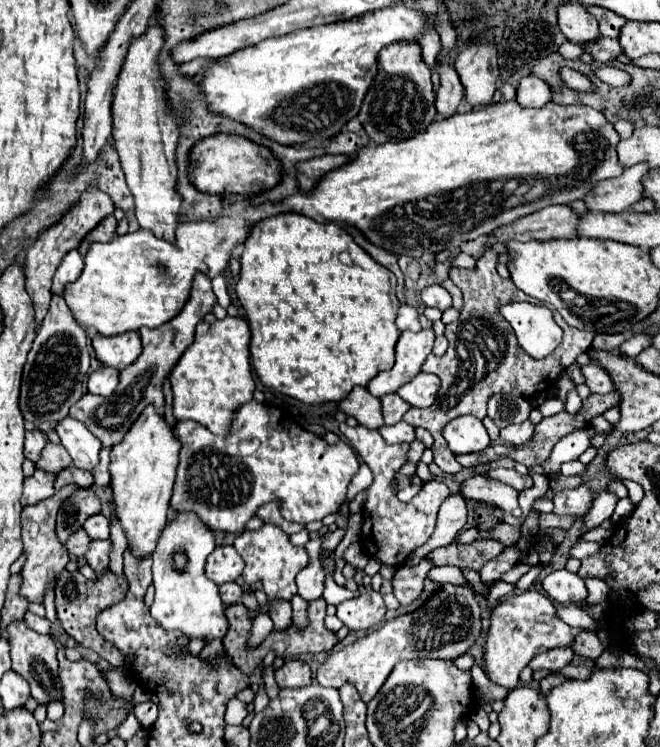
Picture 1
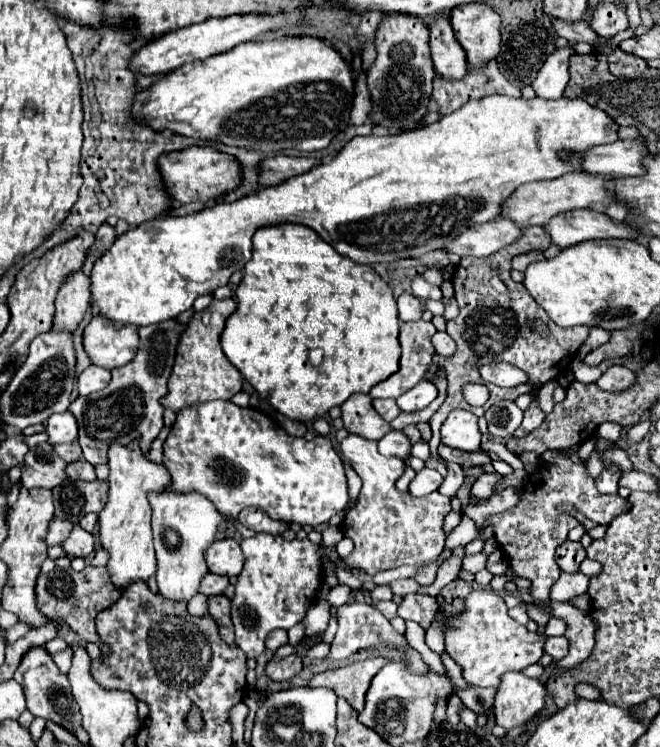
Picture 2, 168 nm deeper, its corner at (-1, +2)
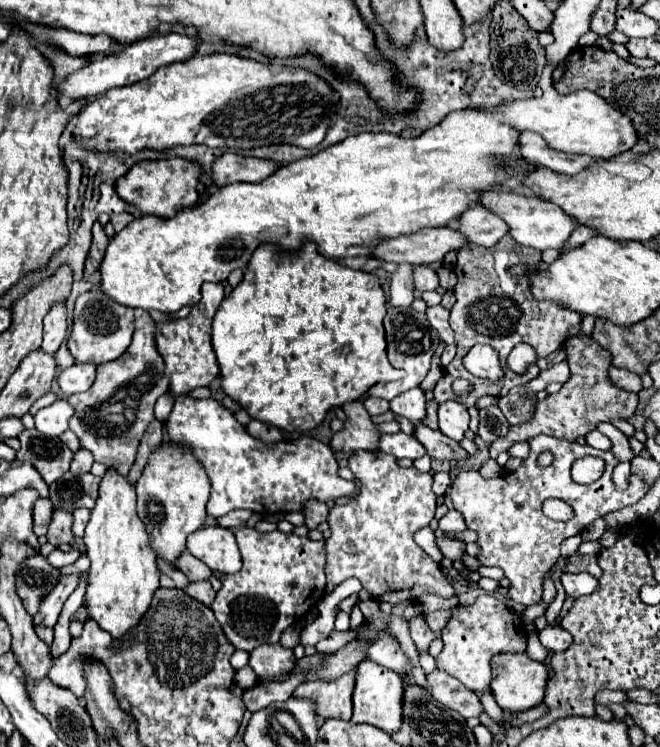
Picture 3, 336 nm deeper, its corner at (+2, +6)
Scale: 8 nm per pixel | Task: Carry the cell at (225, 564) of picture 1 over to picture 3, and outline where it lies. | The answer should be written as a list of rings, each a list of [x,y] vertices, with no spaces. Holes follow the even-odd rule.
[[[202,527],[190,533],[186,549],[214,573],[236,573],[240,569],[240,551],[234,533],[224,527]]]

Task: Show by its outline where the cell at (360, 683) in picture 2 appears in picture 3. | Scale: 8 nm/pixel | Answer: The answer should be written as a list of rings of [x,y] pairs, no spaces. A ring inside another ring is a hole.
[[[350,671],[340,679],[336,679],[334,683],[320,683],[320,681],[302,683],[298,685],[298,689],[294,689],[292,695],[300,699],[312,699],[316,703],[314,711],[320,717],[320,721],[334,719],[334,717],[350,721],[354,673],[356,671]]]

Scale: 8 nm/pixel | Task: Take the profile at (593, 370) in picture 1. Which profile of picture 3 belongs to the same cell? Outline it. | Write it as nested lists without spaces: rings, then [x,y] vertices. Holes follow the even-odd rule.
[[[610,367],[608,375],[610,375],[612,383],[618,385],[620,389],[624,389],[624,391],[630,391],[630,393],[640,393],[642,391],[642,379],[640,379],[640,375],[634,375],[632,371]]]

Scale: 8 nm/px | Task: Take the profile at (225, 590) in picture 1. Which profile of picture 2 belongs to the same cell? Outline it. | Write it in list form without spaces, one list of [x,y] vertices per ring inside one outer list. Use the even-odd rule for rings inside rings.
[[[209,573],[209,575],[201,581],[201,593],[209,595],[209,597],[223,595],[223,591],[225,591],[227,585],[229,585],[229,579],[227,579],[227,577],[221,577],[221,575],[213,575],[213,573]]]

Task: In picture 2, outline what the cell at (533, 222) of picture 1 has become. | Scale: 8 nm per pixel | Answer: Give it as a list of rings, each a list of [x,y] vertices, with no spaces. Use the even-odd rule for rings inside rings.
[[[493,219],[485,225],[473,225],[465,229],[455,241],[447,243],[445,249],[449,253],[459,253],[461,257],[473,255],[473,257],[487,257],[495,253],[497,249],[503,249],[505,245],[511,245],[521,237],[523,227],[519,227],[515,221],[509,219]]]

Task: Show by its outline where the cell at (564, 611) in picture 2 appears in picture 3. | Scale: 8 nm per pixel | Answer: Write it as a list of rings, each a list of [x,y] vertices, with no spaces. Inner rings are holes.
[[[552,569],[544,575],[544,595],[542,599],[546,599],[546,603],[550,605],[552,599],[556,597],[556,587],[554,587],[554,581],[552,581]]]

